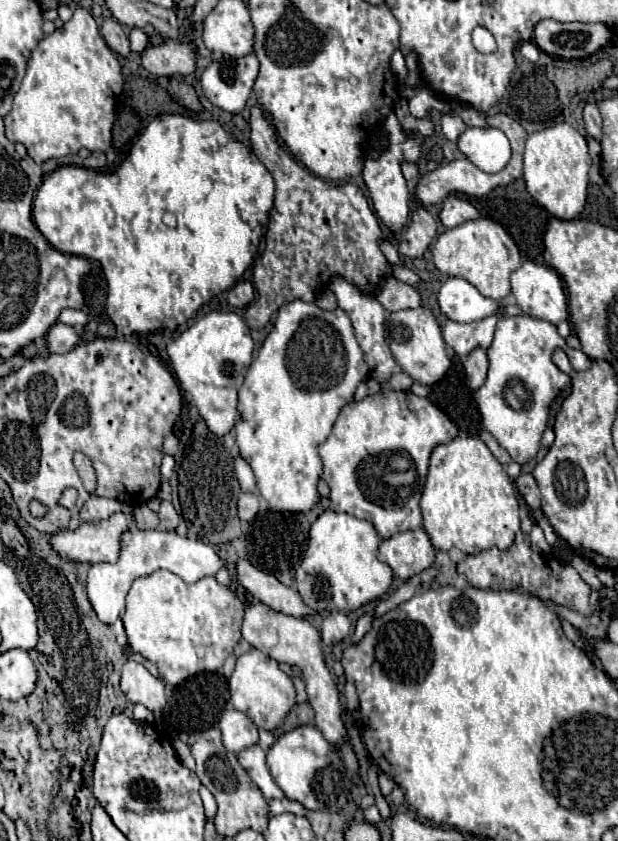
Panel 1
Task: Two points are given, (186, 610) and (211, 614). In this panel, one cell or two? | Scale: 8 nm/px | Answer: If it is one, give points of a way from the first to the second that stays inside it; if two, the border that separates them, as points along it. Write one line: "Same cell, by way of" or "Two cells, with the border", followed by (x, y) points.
Same cell, by way of (200, 608)

